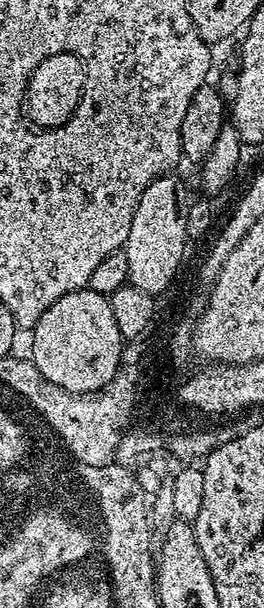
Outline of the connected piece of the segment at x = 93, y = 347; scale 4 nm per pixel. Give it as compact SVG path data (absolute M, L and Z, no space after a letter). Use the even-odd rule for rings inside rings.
M75 290L50 304L38 324L32 327L30 337L30 359L38 372L72 394L89 395L102 390L119 367L122 339L118 324L114 324L107 297L93 290Z

